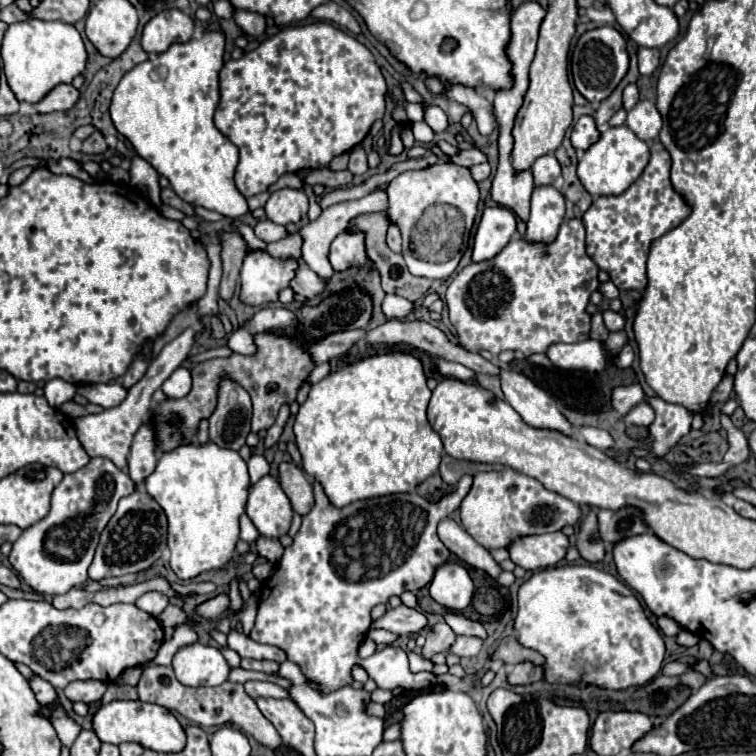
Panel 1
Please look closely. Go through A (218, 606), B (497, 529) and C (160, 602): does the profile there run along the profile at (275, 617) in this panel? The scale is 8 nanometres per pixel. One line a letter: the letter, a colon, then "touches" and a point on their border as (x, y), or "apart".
A: apart
B: touches (466, 492)
C: apart

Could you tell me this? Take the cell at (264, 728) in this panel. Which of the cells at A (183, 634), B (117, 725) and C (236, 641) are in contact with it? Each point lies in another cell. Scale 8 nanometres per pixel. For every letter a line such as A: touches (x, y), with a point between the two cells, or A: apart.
A: touches (162, 665)
B: touches (160, 705)
C: apart

